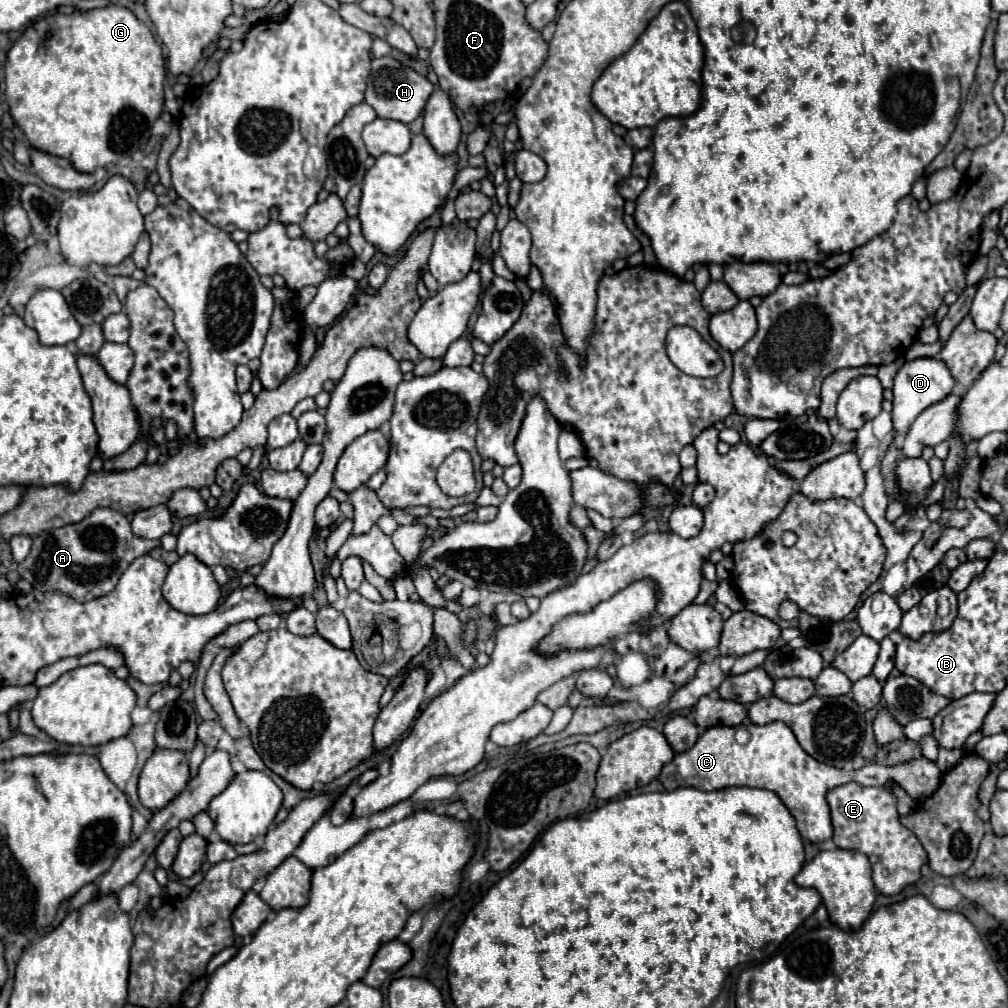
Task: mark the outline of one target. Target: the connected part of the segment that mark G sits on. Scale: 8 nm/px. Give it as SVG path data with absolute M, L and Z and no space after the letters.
M117 4L105 6L105 8L93 8L87 12L73 12L69 16L55 12L35 20L27 28L27 32L23 32L23 36L11 46L11 50L7 52L7 64L5 64L5 84L7 84L5 94L7 94L9 110L15 124L21 126L21 130L25 132L29 144L37 150L43 150L61 158L69 158L73 166L81 172L93 172L97 166L105 168L109 164L115 164L121 158L131 156L139 148L141 140L149 138L149 128L163 112L163 82L165 82L165 58L161 54L161 46L155 42L153 32L129 8L123 8Z

